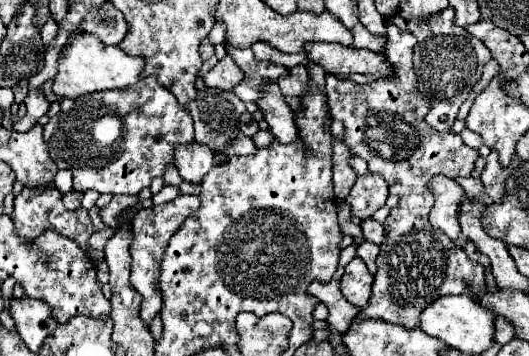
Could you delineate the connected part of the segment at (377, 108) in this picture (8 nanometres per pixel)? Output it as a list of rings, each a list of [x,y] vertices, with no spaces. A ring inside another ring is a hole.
[[[385,22],[385,26],[389,32],[385,56],[395,68],[393,78],[355,84],[327,74],[325,92],[331,116],[345,124],[347,148],[355,156],[361,156],[371,172],[381,174],[389,184],[389,192],[401,198],[383,224],[385,242],[379,246],[373,294],[357,318],[377,318],[405,328],[419,328],[419,314],[427,302],[433,302],[441,294],[471,296],[473,292],[485,290],[483,266],[471,262],[461,246],[453,244],[447,234],[429,224],[433,198],[431,190],[427,190],[427,182],[435,174],[449,178],[469,176],[479,154],[475,148],[465,146],[459,134],[451,130],[437,132],[425,122],[431,100],[419,92],[413,72],[413,46],[417,38],[407,30],[399,30],[395,24]],[[465,282],[471,282],[473,292]]]

